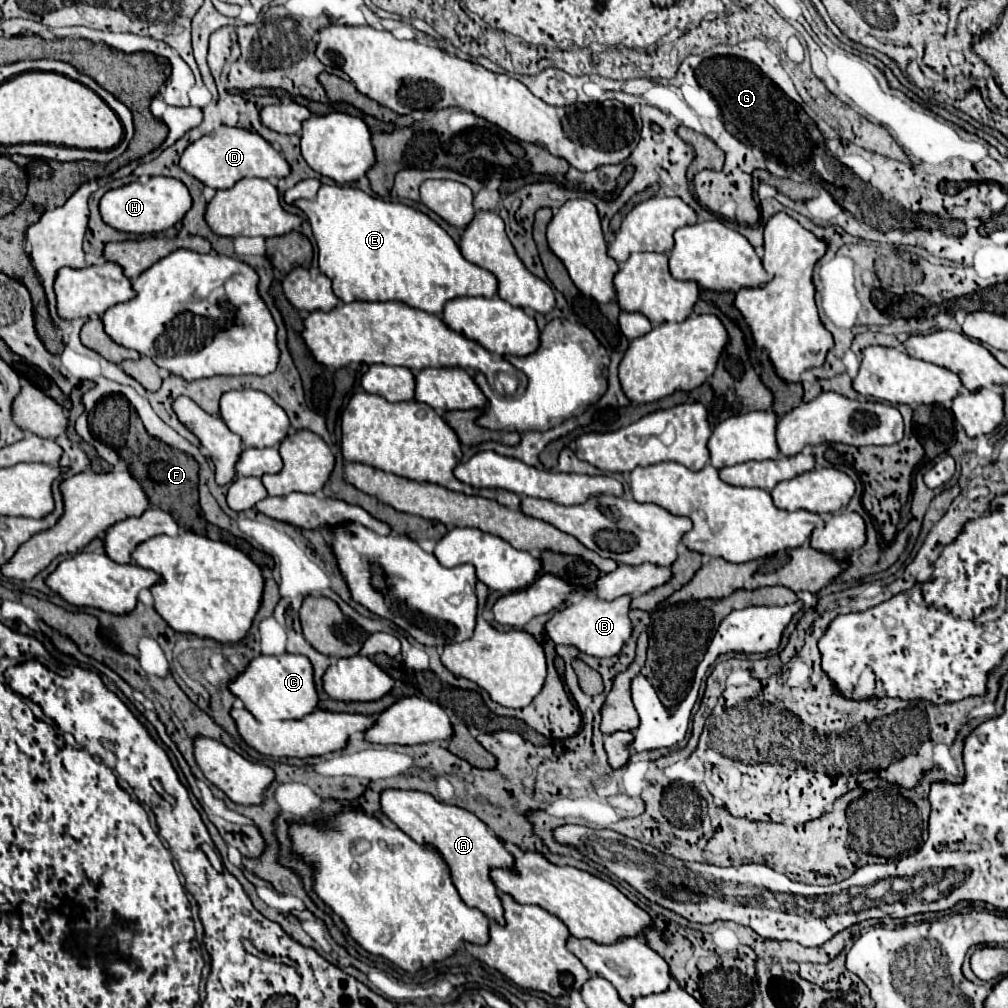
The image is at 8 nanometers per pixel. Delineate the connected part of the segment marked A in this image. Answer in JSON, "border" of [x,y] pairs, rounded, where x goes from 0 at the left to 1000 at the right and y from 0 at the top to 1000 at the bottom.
{"border":[[[385,782],[377,788],[377,804],[383,812],[387,812],[399,825],[403,825],[415,837],[429,837],[444,855],[448,865],[448,875],[456,887],[456,891],[474,903],[478,903],[484,911],[500,917],[500,901],[494,891],[494,883],[486,873],[486,861],[502,861],[506,863],[510,857],[508,847],[500,841],[496,831],[468,806],[433,794],[425,786],[417,784],[393,784]]]}

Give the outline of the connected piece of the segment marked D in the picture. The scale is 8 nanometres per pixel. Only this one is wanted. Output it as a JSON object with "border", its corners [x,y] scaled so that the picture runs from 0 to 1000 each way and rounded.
{"border":[[[218,125],[210,129],[208,133],[200,135],[198,139],[190,141],[179,157],[179,167],[185,173],[198,179],[200,183],[214,188],[230,187],[240,177],[276,179],[288,173],[286,161],[258,133],[242,129],[242,127],[226,127],[226,125]]]}

